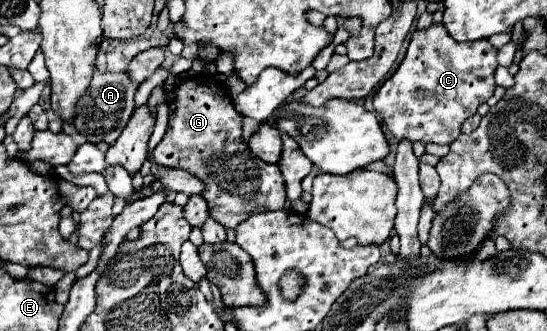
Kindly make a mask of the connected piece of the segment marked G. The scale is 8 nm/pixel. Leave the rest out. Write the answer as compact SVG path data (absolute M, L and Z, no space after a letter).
M208 73L194 75L184 79L176 87L176 99L174 99L174 109L168 111L168 129L162 141L156 145L152 151L152 159L160 165L166 167L180 167L186 169L192 175L198 175L202 183L206 183L206 191L202 191L202 197L208 203L210 217L216 219L224 227L236 227L240 221L244 221L252 213L262 213L262 211L274 211L282 209L286 201L286 187L282 173L276 165L270 165L262 159L258 159L248 145L242 139L242 123L240 123L240 113L234 109L232 99L228 97L226 85L220 83L214 75L208 77Z

